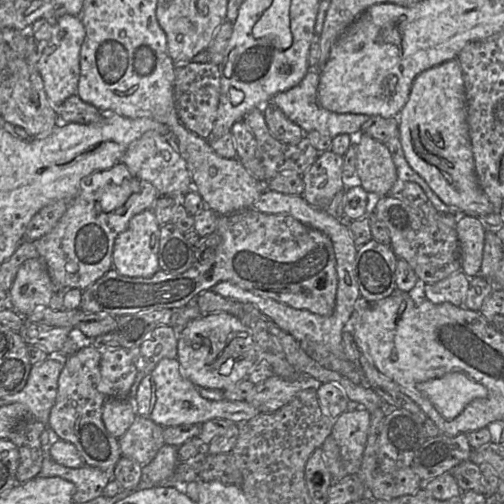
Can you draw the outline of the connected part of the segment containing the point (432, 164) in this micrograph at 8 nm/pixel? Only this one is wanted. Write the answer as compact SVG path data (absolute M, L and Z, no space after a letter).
M457 59L427 69L415 78L398 121L399 137L408 164L446 205L458 208L463 215L477 217L486 217L496 211L478 183L467 122L463 74Z

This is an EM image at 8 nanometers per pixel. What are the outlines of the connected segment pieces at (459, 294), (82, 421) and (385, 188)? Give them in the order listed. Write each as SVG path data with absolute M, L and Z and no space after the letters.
M462 270L438 282L426 283L426 299L434 304L449 302L463 306L469 289L469 278Z
M81 340L80 348L65 359L48 427L60 440L70 442L76 447L85 465L112 472L122 454L118 439L107 431L102 420L106 397L98 390L101 355L89 342Z
M359 133L355 137L356 182L367 193L389 195L397 179L397 170L387 146L373 137Z

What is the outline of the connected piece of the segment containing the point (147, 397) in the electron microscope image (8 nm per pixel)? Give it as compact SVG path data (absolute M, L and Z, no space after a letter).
M163 358L140 382L134 399L136 415L152 420L162 427L203 424L213 419L226 419L235 423L245 423L260 412L246 401L203 398L197 387L184 375L177 358Z

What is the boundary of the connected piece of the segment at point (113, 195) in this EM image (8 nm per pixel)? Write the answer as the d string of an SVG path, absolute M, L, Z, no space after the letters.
M123 162L85 177L81 182L78 196L69 203L66 212L55 227L46 235L35 240L36 249L50 273L57 289L87 289L113 268L113 250L117 236L123 232L136 214L152 209L160 196L158 190L149 181L133 176Z

